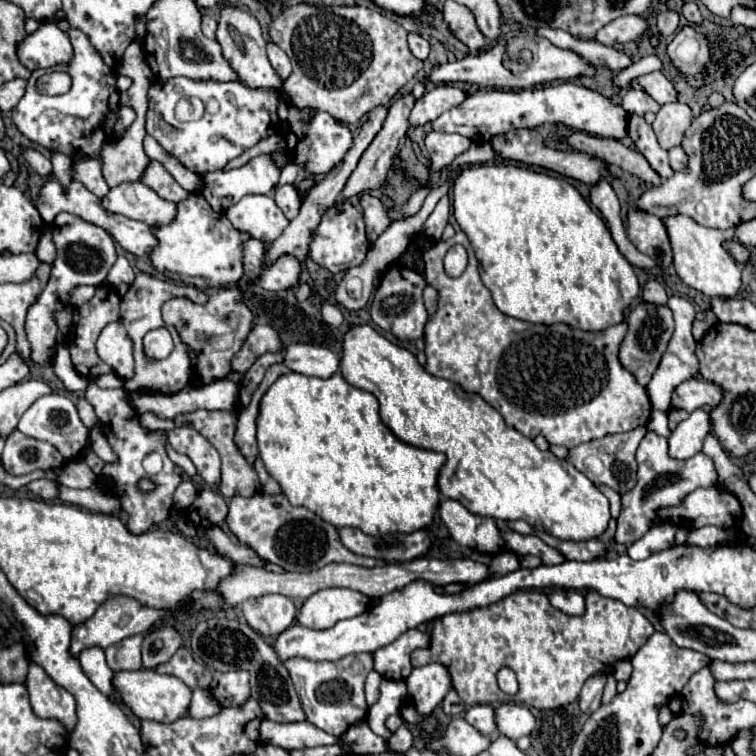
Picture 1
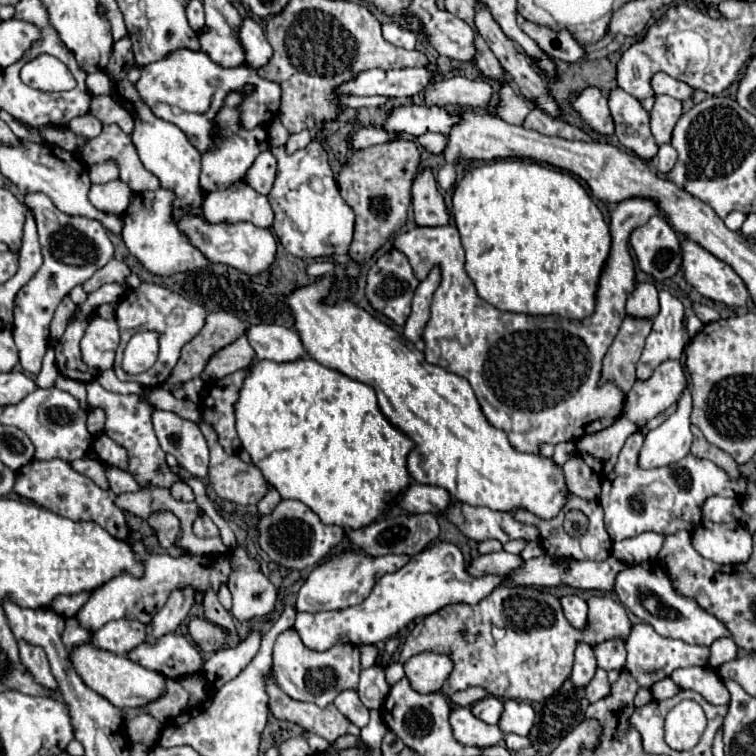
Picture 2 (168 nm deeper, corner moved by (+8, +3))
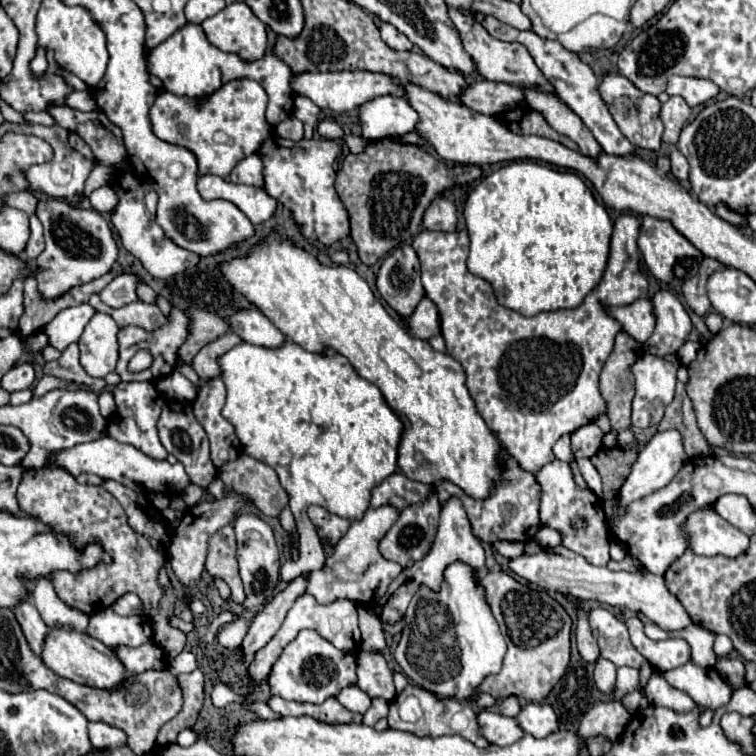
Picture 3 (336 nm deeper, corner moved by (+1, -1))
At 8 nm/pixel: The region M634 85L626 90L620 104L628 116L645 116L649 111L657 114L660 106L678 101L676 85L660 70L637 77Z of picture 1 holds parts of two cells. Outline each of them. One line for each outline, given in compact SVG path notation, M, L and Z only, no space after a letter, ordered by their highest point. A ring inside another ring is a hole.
M660 70L637 77L634 79L634 85L641 88L642 91L646 91L660 106L678 101L676 85L671 78L665 77Z
M635 86L626 90L620 105L628 116L645 116L649 111L657 114L657 110L660 109L660 105L646 91L642 91L641 88Z

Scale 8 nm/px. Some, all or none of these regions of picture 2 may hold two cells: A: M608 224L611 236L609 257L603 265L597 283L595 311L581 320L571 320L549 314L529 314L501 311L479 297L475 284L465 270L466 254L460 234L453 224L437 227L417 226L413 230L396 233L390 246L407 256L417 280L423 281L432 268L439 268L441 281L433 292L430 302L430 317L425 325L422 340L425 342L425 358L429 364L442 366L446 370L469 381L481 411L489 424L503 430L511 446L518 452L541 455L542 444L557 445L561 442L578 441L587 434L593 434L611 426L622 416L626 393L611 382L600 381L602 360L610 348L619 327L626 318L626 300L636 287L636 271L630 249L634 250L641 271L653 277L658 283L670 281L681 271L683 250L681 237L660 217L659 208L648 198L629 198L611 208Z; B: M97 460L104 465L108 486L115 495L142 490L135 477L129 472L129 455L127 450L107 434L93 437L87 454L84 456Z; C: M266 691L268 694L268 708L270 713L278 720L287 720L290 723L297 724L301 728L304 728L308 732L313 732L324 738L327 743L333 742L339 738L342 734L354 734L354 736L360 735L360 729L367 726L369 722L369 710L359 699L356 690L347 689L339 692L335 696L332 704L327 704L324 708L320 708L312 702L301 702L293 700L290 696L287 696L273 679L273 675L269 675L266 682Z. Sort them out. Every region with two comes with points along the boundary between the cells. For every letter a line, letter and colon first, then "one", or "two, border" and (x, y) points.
A: two, border (659, 215), (653, 215), (630, 234), (628, 239), (630, 248)
B: two, border (104, 466), (113, 465), (128, 471)
C: two, border (332, 703), (346, 716), (359, 729)

